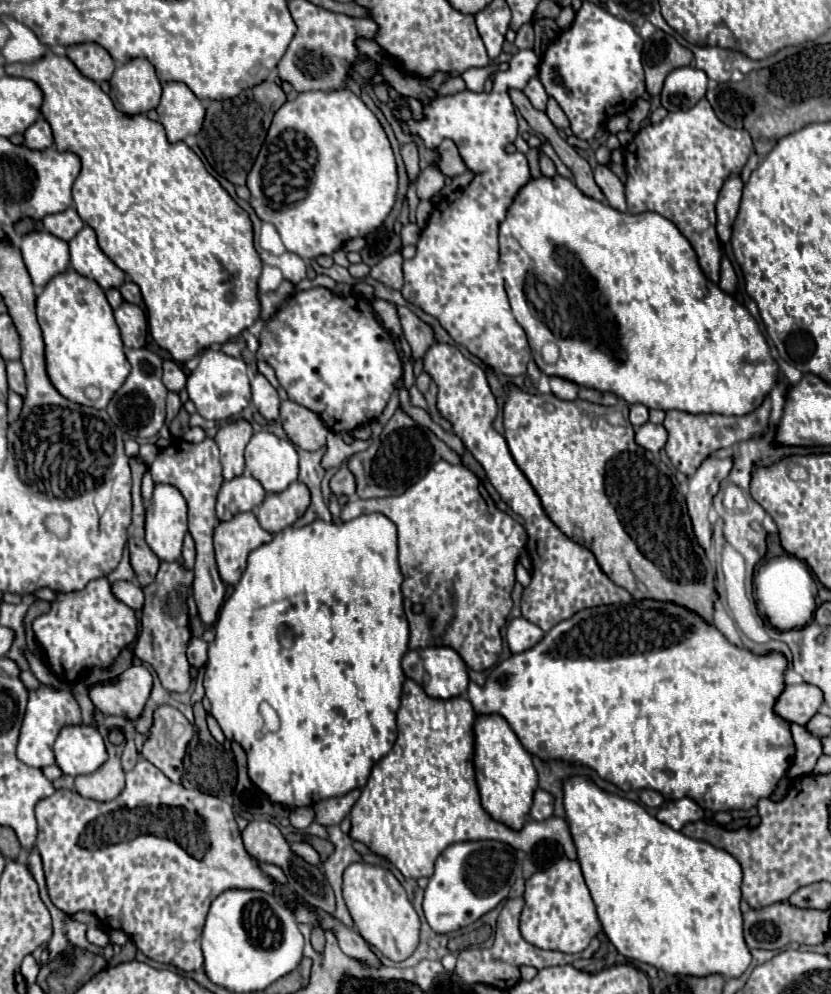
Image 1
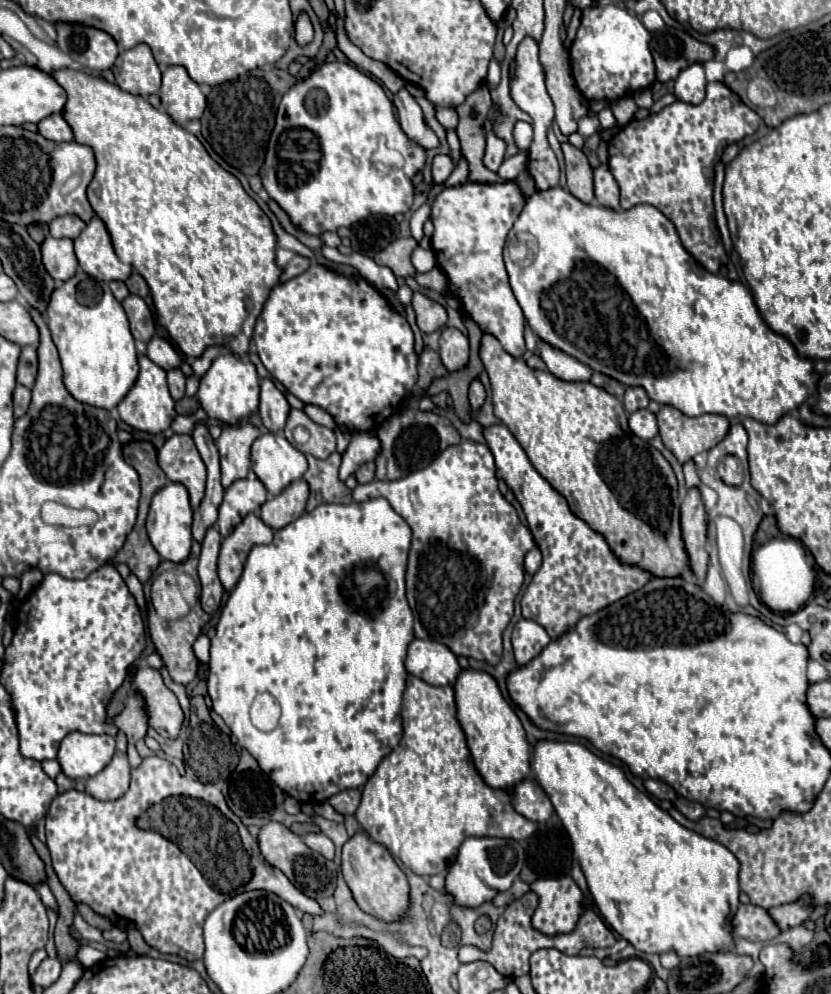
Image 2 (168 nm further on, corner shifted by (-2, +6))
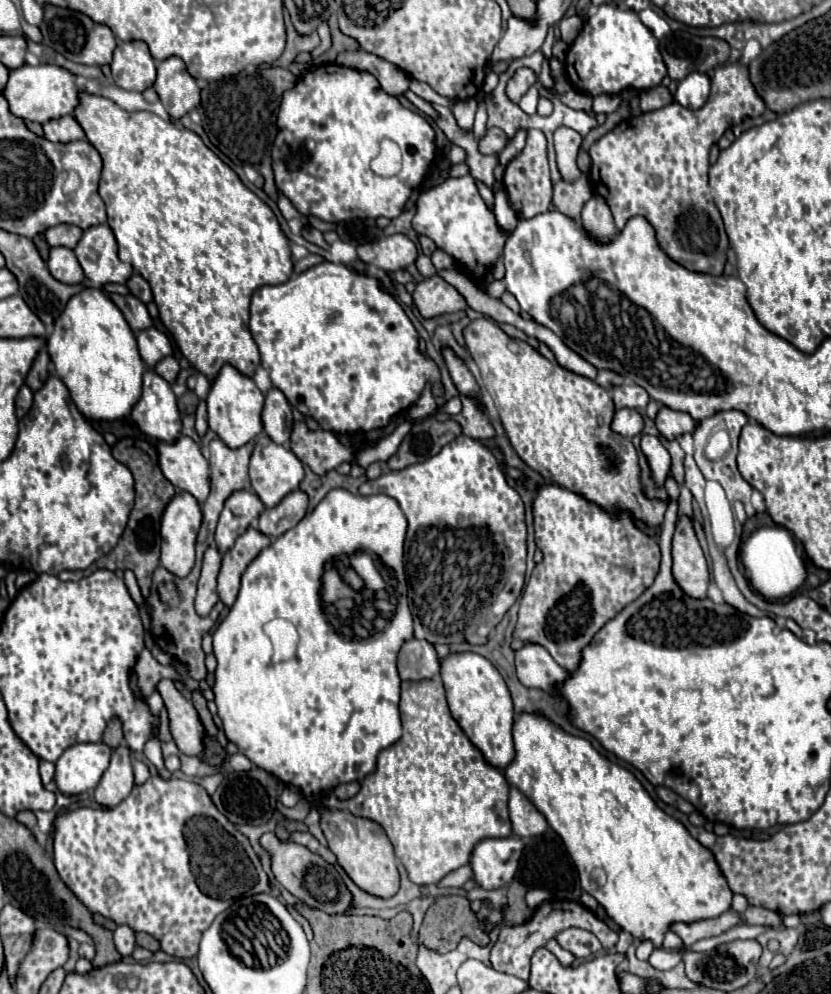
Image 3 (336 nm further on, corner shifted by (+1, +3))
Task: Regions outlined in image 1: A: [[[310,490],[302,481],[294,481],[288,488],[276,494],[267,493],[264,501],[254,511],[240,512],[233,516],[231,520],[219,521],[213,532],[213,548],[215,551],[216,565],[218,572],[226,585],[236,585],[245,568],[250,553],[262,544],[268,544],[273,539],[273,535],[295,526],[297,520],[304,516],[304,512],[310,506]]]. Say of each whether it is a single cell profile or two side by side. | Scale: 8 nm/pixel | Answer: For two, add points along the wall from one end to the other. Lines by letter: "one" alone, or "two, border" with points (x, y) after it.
A: two, border (255, 511), (257, 521), (272, 535)

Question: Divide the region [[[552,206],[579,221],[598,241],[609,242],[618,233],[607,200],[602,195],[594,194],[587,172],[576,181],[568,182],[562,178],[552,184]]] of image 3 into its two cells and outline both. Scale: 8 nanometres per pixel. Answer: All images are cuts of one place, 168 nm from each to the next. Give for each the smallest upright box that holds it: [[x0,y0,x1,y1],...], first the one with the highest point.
[[552,173,594,221],[579,194,618,242]]

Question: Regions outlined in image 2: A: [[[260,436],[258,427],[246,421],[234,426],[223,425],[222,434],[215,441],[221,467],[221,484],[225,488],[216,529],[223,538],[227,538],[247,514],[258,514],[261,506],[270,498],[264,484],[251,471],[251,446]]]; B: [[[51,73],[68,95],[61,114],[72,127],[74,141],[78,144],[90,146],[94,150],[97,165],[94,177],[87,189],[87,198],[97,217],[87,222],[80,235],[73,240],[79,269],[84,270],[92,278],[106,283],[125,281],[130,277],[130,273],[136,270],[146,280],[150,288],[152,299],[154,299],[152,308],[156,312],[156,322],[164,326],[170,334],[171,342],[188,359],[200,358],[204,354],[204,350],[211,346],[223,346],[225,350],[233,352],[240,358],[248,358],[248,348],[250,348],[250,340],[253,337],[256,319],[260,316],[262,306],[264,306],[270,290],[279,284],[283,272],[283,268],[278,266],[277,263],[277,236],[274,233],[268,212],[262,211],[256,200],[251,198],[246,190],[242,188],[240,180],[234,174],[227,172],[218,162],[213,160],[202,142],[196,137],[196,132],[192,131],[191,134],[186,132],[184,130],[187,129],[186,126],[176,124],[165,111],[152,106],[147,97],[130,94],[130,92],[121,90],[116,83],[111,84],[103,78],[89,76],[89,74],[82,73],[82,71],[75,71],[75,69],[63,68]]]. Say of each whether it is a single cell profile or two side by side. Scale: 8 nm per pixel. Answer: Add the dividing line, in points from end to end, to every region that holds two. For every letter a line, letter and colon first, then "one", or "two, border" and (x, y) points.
A: two, border (251, 471), (244, 477), (236, 479), (225, 488)
B: two, border (97, 217), (106, 226), (115, 254), (133, 269)

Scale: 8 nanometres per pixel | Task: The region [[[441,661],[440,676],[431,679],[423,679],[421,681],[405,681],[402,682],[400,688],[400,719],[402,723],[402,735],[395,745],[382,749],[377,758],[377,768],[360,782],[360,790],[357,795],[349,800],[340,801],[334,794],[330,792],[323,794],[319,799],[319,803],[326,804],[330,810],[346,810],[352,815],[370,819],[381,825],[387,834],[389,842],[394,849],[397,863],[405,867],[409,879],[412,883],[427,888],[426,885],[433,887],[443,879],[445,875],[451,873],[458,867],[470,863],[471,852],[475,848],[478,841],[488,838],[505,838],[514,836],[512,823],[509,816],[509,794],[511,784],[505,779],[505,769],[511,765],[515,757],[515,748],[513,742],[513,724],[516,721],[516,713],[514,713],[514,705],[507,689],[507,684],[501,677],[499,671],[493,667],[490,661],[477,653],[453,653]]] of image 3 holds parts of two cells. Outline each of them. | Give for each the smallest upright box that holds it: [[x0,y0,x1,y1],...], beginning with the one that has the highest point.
[[440,653,515,772],[319,676,514,888]]

